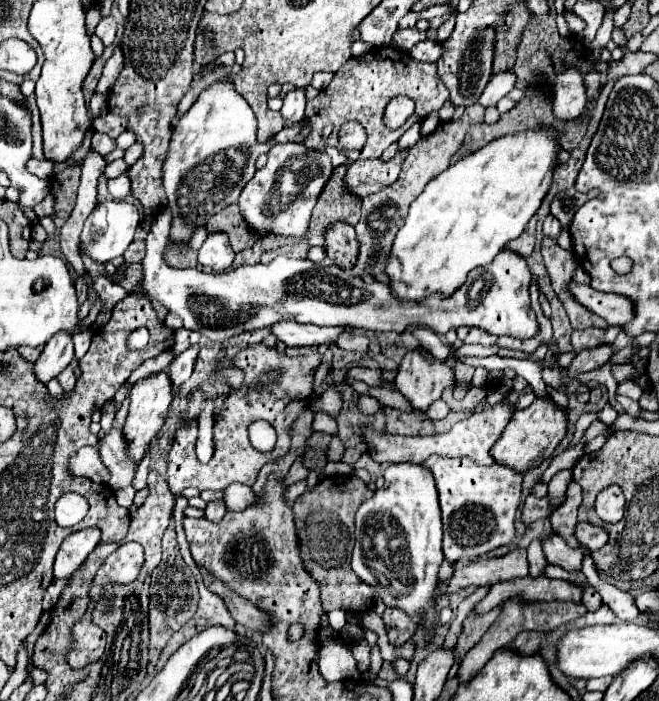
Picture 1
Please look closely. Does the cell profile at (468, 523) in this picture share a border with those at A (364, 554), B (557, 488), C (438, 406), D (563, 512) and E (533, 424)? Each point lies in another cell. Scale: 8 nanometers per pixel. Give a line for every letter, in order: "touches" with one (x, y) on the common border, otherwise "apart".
A: touches (439, 506)
B: apart
C: apart
D: apart
E: touches (509, 468)

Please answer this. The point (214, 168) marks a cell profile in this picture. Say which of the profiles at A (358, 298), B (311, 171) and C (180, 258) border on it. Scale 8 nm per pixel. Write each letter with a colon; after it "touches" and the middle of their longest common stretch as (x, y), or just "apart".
A: touches (170, 222)
B: touches (245, 185)
C: touches (178, 243)

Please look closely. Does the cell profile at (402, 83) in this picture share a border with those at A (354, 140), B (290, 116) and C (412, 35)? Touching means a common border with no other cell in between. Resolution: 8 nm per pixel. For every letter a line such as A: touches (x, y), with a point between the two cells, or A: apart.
A: touches (356, 123)
B: touches (304, 110)
C: touches (399, 48)

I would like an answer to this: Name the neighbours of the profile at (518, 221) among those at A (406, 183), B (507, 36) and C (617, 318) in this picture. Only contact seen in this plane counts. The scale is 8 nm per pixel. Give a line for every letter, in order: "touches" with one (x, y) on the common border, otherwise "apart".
A: touches (407, 213)
B: apart
C: apart

